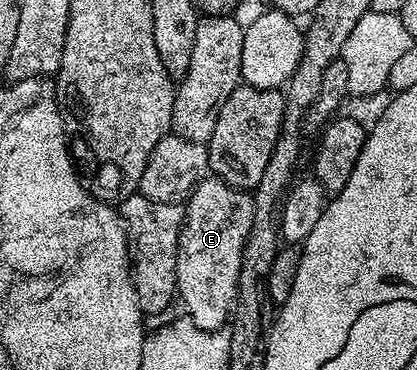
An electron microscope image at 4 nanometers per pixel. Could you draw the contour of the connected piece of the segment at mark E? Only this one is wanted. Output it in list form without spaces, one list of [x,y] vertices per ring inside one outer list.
[[[214,176],[205,177],[189,196],[184,205],[185,223],[181,225],[179,242],[176,248],[177,296],[185,306],[184,315],[199,330],[220,332],[230,319],[232,306],[236,301],[239,266],[242,264],[242,250],[245,248],[247,234],[254,222],[252,195],[244,189],[231,187]]]

